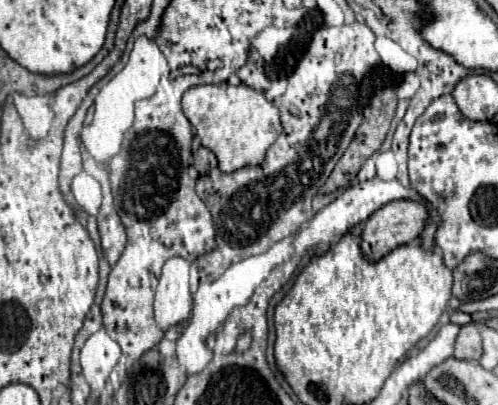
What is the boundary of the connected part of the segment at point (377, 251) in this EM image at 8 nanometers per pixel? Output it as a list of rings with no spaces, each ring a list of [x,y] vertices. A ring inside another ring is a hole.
[[[396,200],[392,204],[386,204],[384,208],[376,210],[364,224],[362,228],[362,252],[368,260],[376,262],[380,260],[384,254],[388,254],[390,250],[394,250],[396,246],[402,246],[402,244],[408,244],[408,242],[414,242],[426,222],[428,222],[428,206],[424,202],[414,202],[414,200]]]

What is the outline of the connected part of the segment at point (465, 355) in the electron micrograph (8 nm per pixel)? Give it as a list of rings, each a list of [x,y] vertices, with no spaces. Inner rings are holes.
[[[466,324],[460,328],[460,334],[454,344],[454,356],[458,360],[480,360],[482,356],[482,336],[478,324]]]

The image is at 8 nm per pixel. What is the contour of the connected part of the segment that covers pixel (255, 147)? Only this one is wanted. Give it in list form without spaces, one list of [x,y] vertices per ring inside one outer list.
[[[200,84],[184,92],[182,98],[184,116],[196,130],[202,146],[210,148],[218,158],[222,172],[234,172],[248,164],[260,164],[264,152],[280,134],[278,108],[264,98],[262,92],[246,84]]]

